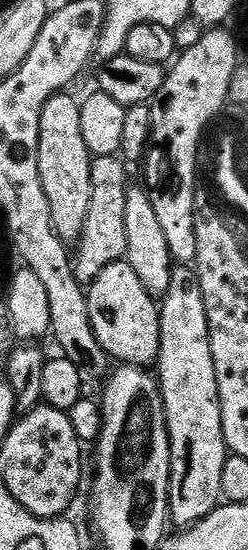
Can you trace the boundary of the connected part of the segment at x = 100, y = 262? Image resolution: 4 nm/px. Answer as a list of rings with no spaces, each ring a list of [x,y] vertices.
[[[121,157],[94,158],[92,161],[92,194],[88,200],[88,214],[84,216],[82,236],[72,254],[76,280],[83,284],[94,281],[95,276],[108,264],[123,261],[128,248],[128,232],[124,232],[124,199],[127,163]]]

